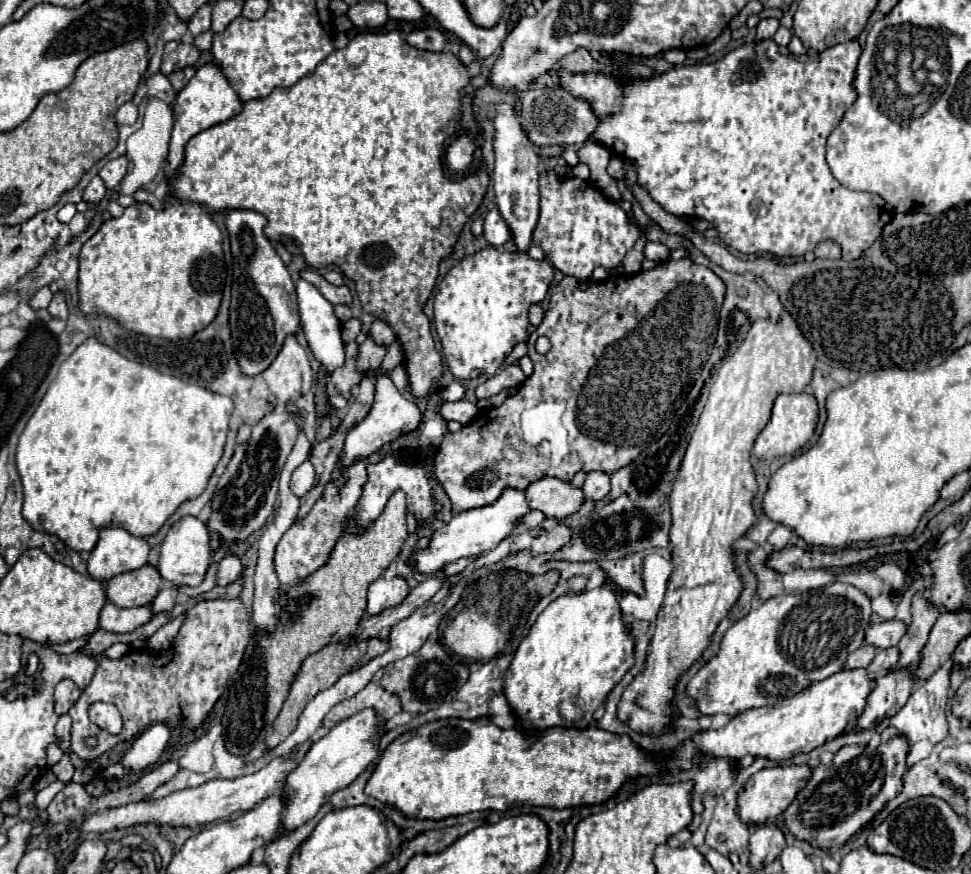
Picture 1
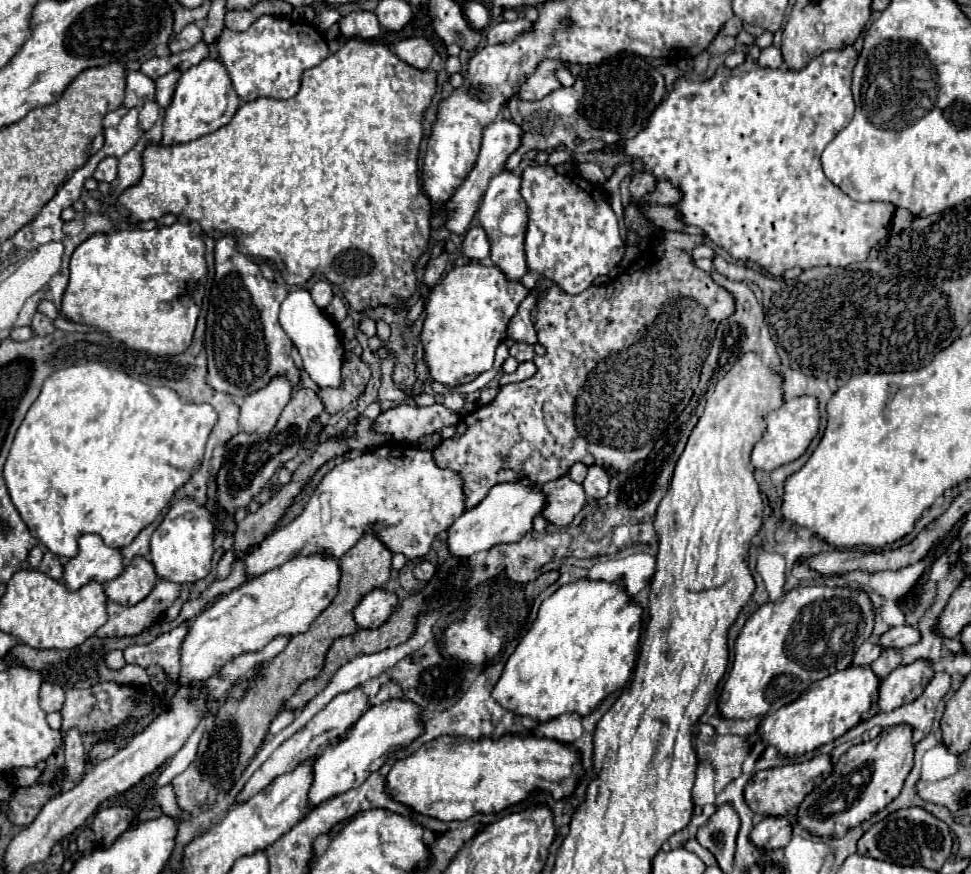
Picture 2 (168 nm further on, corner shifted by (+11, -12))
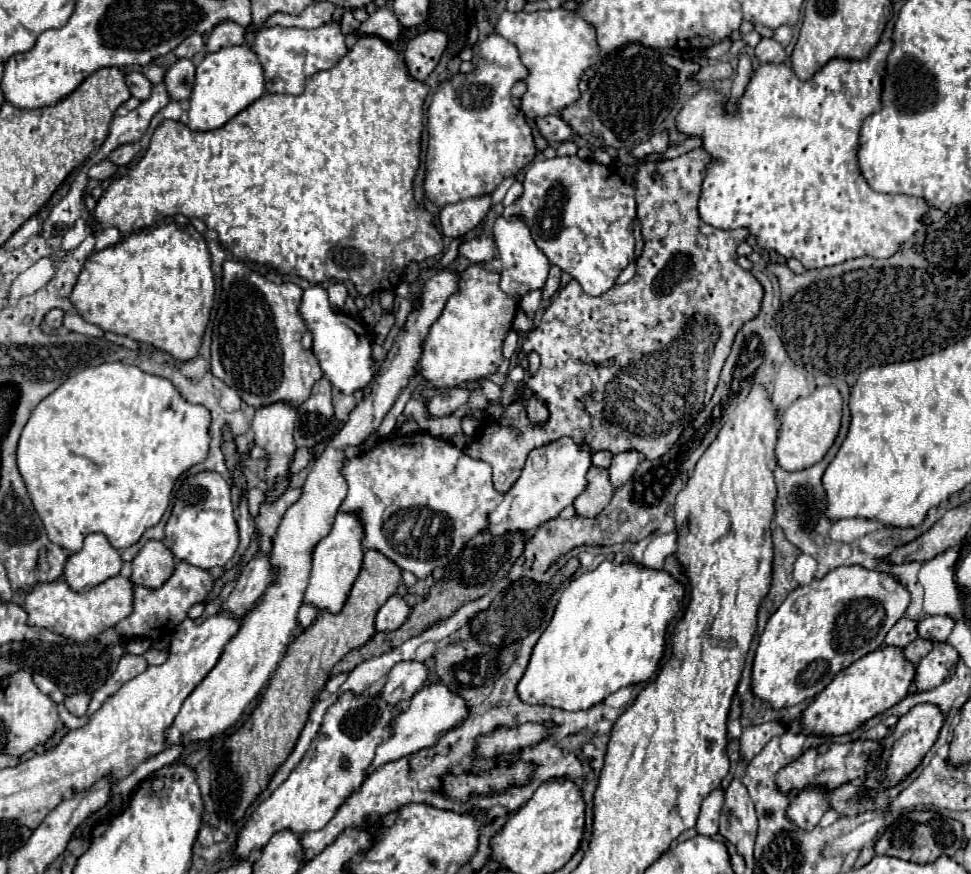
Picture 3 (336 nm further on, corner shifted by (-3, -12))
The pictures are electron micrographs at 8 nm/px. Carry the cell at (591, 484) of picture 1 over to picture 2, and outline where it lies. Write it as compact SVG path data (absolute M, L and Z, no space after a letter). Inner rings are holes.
M591 466L583 482L585 494L589 498L603 498L609 492L609 480L611 480L611 472L605 466Z

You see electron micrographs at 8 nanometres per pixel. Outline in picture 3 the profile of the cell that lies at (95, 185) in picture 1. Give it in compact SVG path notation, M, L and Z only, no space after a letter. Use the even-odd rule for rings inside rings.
M105 160L105 162L97 164L97 166L93 166L93 168L89 170L89 176L91 176L93 180L99 180L99 182L103 182L103 180L107 180L107 178L115 176L115 172L117 172L115 164L111 164L109 160Z

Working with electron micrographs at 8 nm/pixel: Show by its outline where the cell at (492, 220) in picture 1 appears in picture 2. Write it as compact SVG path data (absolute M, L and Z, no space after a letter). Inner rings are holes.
M469 228L463 238L461 252L473 260L487 258L489 256L489 240L487 240L485 230L483 228Z

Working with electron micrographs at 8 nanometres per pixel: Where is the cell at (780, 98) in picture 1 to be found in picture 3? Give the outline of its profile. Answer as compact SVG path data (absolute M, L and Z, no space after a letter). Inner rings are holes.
M891 40L887 42L879 42L867 58L863 60L845 60L845 58L833 58L829 60L821 70L815 72L813 78L809 80L799 80L795 76L795 72L787 66L787 64L763 64L759 66L747 88L745 94L737 100L737 112L731 114L725 108L723 102L723 94L715 88L703 88L697 94L693 94L687 104L683 106L683 110L677 114L675 120L675 128L681 134L687 136L699 136L703 140L701 148L709 154L711 162L707 166L707 176L705 176L705 184L701 190L701 210L699 216L703 222L707 222L713 228L721 228L721 230L733 230L733 228L747 228L749 234L757 240L757 246L763 250L775 250L777 254L781 254L783 258L797 258L807 270L813 268L827 268L827 266L835 266L841 264L845 260L853 260L853 258L861 258L861 256L873 256L873 258L889 258L897 252L897 248L909 240L923 224L919 222L919 218L929 210L925 200L913 198L913 196L903 196L903 194L879 194L873 192L869 188L869 184L863 180L859 168L857 168L857 160L855 160L855 152L857 152L857 140L859 140L859 128L863 124L863 120L871 114L879 110L879 84L883 78L883 60L887 60L887 52L891 50Z

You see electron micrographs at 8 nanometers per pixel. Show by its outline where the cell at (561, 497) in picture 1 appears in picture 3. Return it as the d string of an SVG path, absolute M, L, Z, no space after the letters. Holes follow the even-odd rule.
M589 468L587 488L575 498L575 514L583 518L595 518L611 500L615 488L611 488L605 468Z

